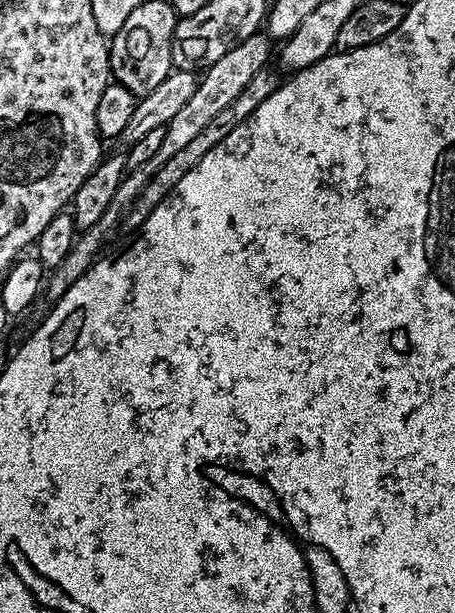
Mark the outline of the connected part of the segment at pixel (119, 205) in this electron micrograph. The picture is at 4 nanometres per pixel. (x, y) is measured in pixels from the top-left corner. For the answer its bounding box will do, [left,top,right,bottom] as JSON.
[44,33,272,300]

